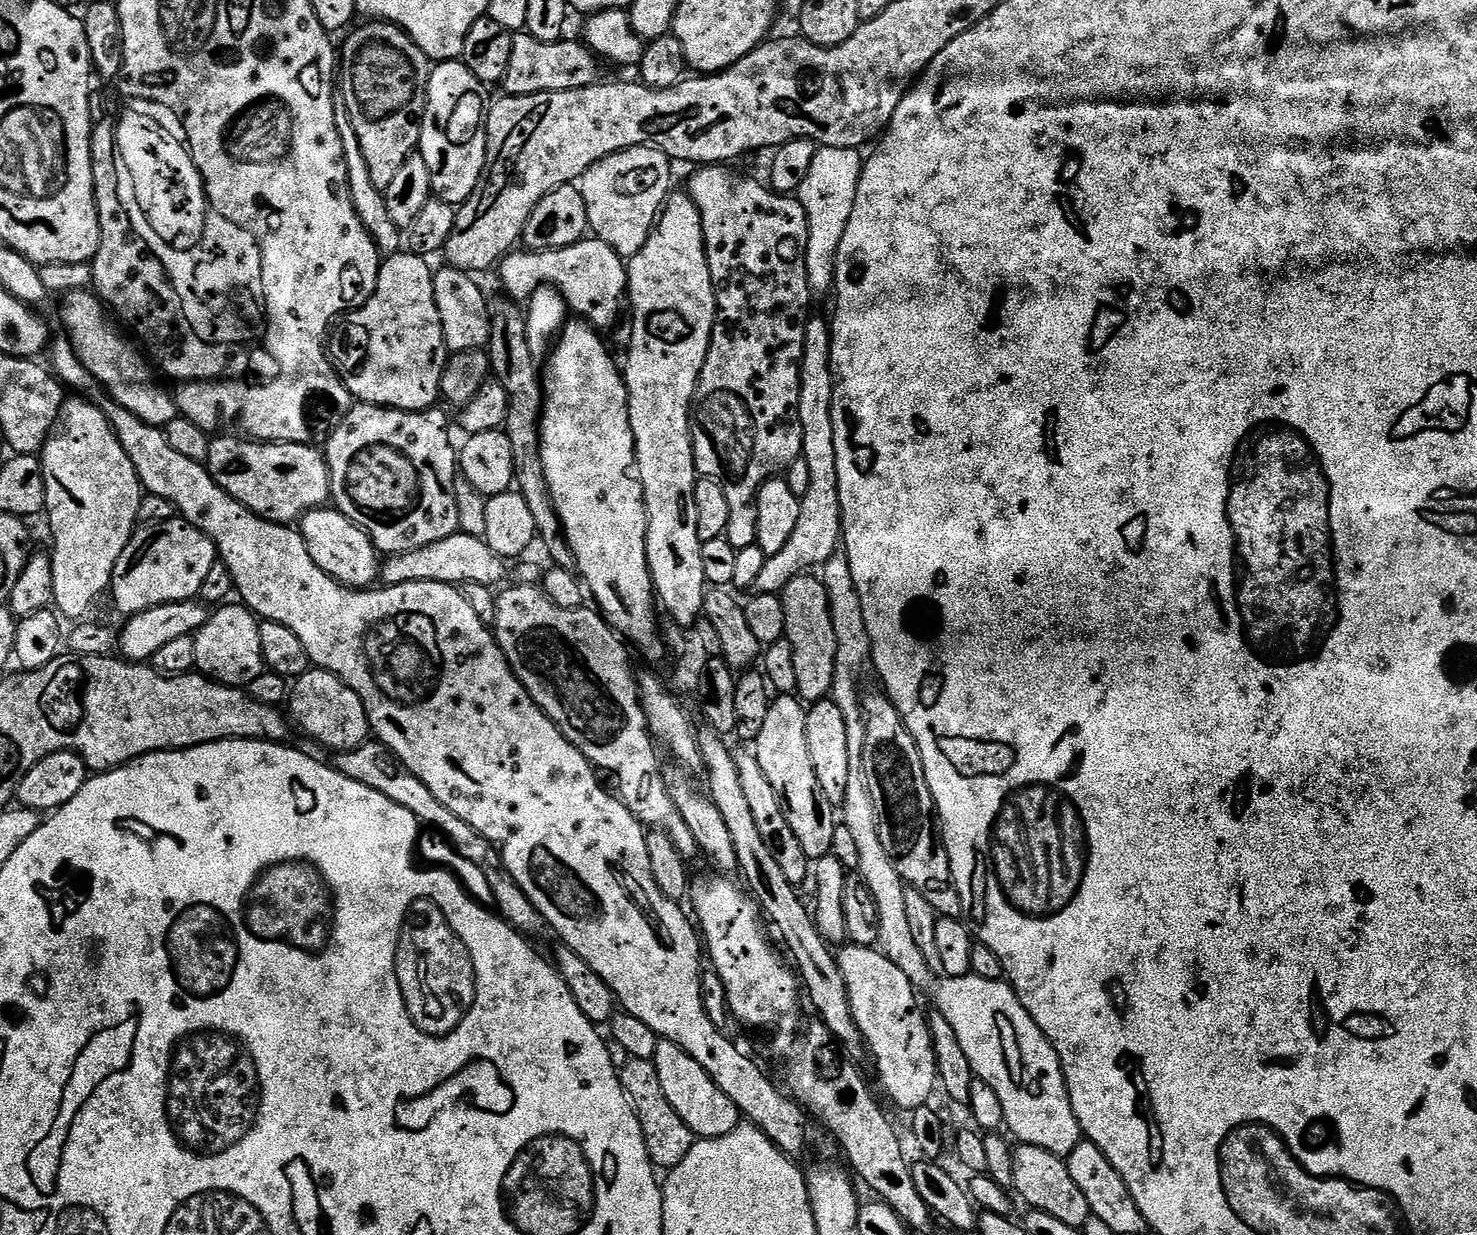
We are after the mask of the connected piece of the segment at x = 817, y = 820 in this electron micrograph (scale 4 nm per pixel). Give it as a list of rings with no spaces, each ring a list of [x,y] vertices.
[[[777,695],[770,706],[770,714],[766,714],[762,734],[758,734],[754,742],[754,751],[758,766],[762,766],[762,774],[766,774],[770,786],[774,786],[774,794],[778,794],[782,814],[786,814],[786,822],[790,822],[790,830],[794,830],[809,861],[815,862],[831,853],[838,812],[830,798],[822,794],[822,786],[818,786],[818,778],[814,775],[810,750],[806,750],[807,717],[805,705],[795,695]]]

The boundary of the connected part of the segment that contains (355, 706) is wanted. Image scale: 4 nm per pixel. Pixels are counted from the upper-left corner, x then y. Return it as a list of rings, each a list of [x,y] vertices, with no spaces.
[[[313,667],[306,674],[295,677],[286,701],[286,712],[295,727],[297,724],[314,743],[332,748],[333,753],[351,752],[370,736],[368,715],[358,694],[325,668]]]

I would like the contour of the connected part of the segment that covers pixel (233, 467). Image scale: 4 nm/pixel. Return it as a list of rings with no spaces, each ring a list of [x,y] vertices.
[[[215,437],[206,465],[214,480],[240,504],[263,520],[292,526],[307,512],[329,503],[332,495],[330,470],[319,447],[253,440],[246,442],[245,446],[234,446],[226,438]]]

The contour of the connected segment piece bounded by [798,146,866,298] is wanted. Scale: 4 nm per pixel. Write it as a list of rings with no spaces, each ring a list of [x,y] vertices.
[[[817,147],[814,162],[810,162],[810,174],[806,174],[806,182],[802,182],[798,193],[799,202],[808,215],[806,274],[816,298],[827,292],[829,295],[836,282],[838,246],[842,246],[842,234],[846,234],[850,214],[854,214],[854,198],[866,163],[865,157],[860,155],[854,148]]]

